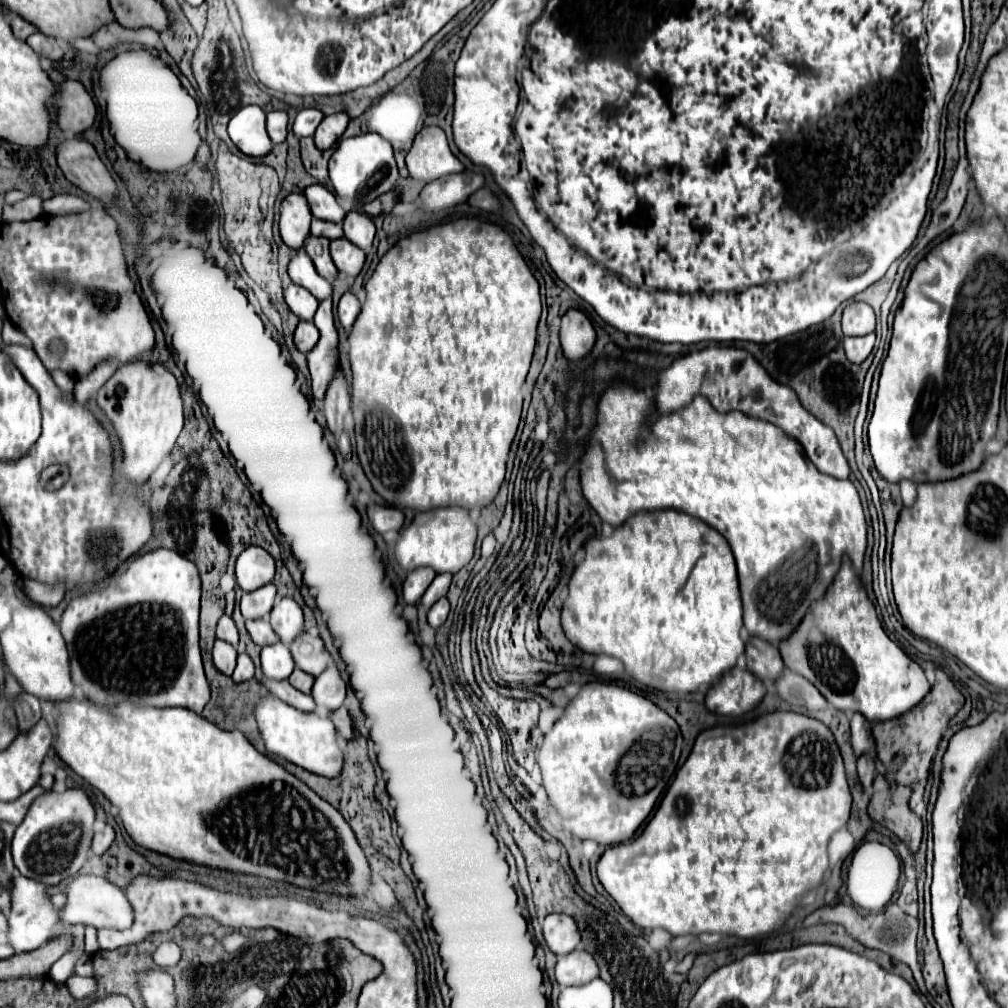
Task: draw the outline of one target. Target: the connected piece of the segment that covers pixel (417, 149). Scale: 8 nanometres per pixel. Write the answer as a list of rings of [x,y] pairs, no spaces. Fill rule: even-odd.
[[[424,127],[416,135],[414,145],[406,155],[406,167],[410,177],[426,183],[464,171],[464,165],[450,151],[446,133],[440,127]]]

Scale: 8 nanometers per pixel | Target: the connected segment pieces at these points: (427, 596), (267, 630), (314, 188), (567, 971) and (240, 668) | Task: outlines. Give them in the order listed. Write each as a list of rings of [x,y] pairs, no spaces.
[[[436,575],[436,579],[430,583],[430,587],[426,589],[426,593],[422,597],[422,603],[426,609],[430,609],[440,597],[444,597],[448,593],[450,581],[452,581],[452,575]]]
[[[256,619],[256,621],[246,621],[246,629],[252,637],[252,641],[260,647],[264,645],[272,645],[278,641],[278,635],[272,631],[268,619]]]
[[[310,185],[304,191],[304,197],[308,199],[310,211],[314,217],[324,219],[324,221],[332,221],[332,223],[342,223],[346,211],[338,205],[336,197],[324,187],[324,185]]]
[[[574,949],[566,957],[560,957],[556,963],[556,981],[562,987],[578,987],[598,977],[598,963],[584,949]]]
[[[238,655],[238,665],[234,669],[232,679],[236,683],[242,683],[242,681],[248,681],[252,677],[254,677],[254,663],[252,663],[252,659],[248,655]]]

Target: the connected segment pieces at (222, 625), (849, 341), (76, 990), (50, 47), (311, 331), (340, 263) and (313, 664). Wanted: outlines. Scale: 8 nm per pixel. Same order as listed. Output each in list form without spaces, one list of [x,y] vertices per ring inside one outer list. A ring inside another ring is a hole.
[[[222,615],[222,619],[218,621],[218,629],[216,629],[216,637],[226,641],[226,643],[232,643],[232,647],[238,645],[238,629],[232,621],[232,617],[228,615]]]
[[[874,333],[866,335],[866,337],[846,337],[844,339],[844,351],[846,351],[846,357],[852,361],[852,363],[862,363],[872,347],[874,347]]]
[[[70,977],[66,985],[76,1001],[94,997],[94,993],[96,993],[96,989],[98,989],[96,979],[93,977]]]
[[[32,33],[28,39],[26,39],[26,43],[40,55],[40,57],[46,57],[46,59],[50,59],[50,61],[60,61],[62,59],[62,49],[60,49],[60,45],[58,45],[58,41],[56,39],[52,39],[52,37],[46,37],[46,35],[42,35],[42,33]]]
[[[300,321],[296,327],[296,333],[294,333],[294,345],[298,347],[298,351],[308,353],[318,343],[318,337],[320,337],[320,333],[312,321]]]
[[[334,239],[330,243],[330,255],[334,259],[334,265],[340,273],[356,277],[364,267],[364,251],[360,247],[354,247],[348,239]]]
[[[302,633],[290,647],[294,663],[298,669],[310,673],[310,675],[320,675],[328,667],[330,653],[324,649],[324,643],[320,637],[312,637],[308,633]]]

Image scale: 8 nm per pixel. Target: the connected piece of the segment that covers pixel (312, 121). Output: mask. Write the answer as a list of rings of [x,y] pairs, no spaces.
[[[302,109],[302,111],[296,115],[294,127],[292,127],[294,135],[298,135],[298,139],[300,139],[300,137],[310,137],[310,135],[314,135],[314,131],[316,131],[316,127],[320,125],[322,117],[324,117],[324,115],[322,115],[322,111],[318,111],[318,109]]]

